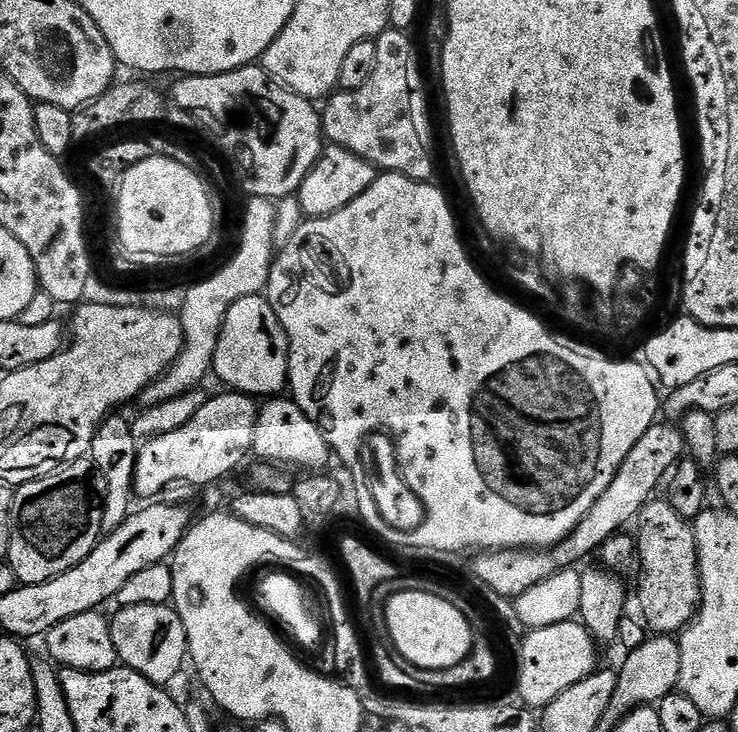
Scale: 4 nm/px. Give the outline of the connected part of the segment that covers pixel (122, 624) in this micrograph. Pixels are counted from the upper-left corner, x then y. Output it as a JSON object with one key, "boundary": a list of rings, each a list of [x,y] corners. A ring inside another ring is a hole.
{"boundary":[[[147,604],[146,606],[130,606],[129,608],[121,607],[120,613],[115,617],[111,617],[110,623],[112,625],[112,637],[114,638],[114,650],[116,651],[117,661],[123,667],[134,670],[138,674],[142,674],[145,678],[150,681],[151,684],[159,684],[161,686],[168,686],[168,683],[183,670],[184,664],[186,668],[186,661],[189,659],[188,655],[188,639],[186,638],[186,626],[182,626],[182,618],[177,614],[175,607],[169,606],[168,604]]]}

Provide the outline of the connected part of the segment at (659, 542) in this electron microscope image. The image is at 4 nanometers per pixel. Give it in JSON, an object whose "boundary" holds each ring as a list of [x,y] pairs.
{"boundary":[[[653,498],[640,512],[639,523],[644,523],[638,535],[638,562],[640,560],[640,612],[643,623],[656,634],[679,634],[696,619],[704,599],[700,587],[700,555],[696,529],[666,498]]]}

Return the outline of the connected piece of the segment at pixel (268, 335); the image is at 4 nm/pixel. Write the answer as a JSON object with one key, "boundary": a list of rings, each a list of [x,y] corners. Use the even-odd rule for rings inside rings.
{"boundary":[[[263,296],[238,298],[224,319],[218,350],[212,363],[214,376],[229,389],[253,398],[272,398],[285,391],[288,382],[288,339],[278,314]]]}

